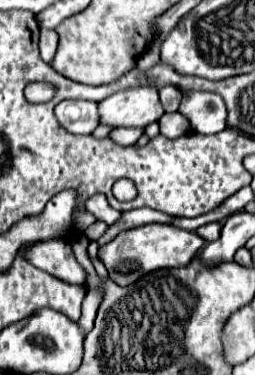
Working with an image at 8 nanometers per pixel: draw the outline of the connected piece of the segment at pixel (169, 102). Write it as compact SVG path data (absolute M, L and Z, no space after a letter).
M163 87L159 95L161 95L161 105L163 105L163 109L165 109L167 113L179 109L179 101L181 101L179 89L175 89L175 87Z

